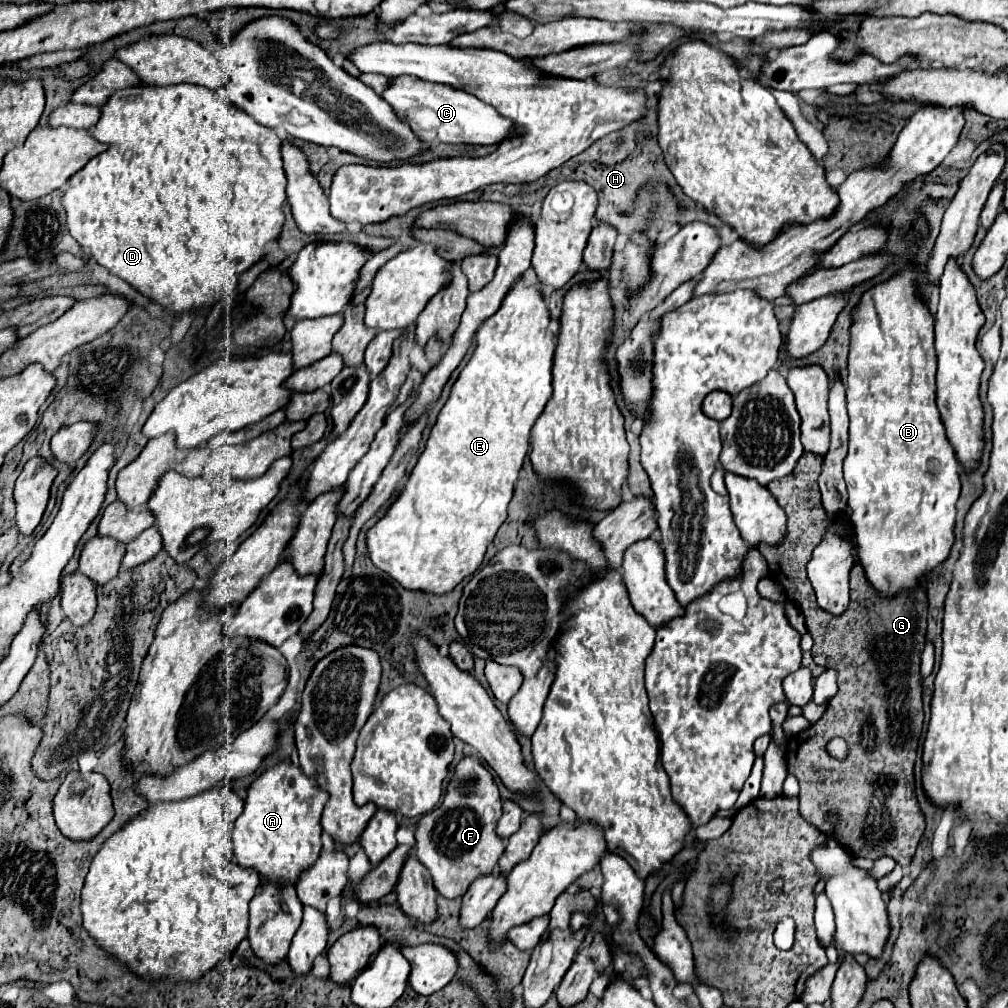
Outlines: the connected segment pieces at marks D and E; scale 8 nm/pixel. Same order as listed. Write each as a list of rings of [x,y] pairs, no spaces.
[[[183,83],[179,87],[133,87],[125,91],[117,91],[113,99],[109,99],[109,107],[101,107],[101,119],[93,131],[95,139],[107,139],[109,149],[97,155],[87,163],[73,179],[69,179],[69,189],[63,195],[63,207],[67,211],[67,227],[73,239],[93,257],[101,267],[109,269],[109,273],[127,281],[137,293],[141,293],[151,303],[157,303],[167,315],[181,313],[199,313],[211,311],[215,305],[225,301],[221,318],[229,319],[237,307],[245,303],[245,294],[239,290],[239,277],[255,265],[265,255],[265,245],[277,241],[285,223],[283,201],[285,201],[285,173],[281,161],[281,141],[273,129],[265,129],[241,109],[231,107],[217,99],[213,91],[207,87],[197,87]]]
[[[519,279],[503,299],[501,309],[479,327],[475,353],[453,383],[449,399],[431,427],[425,451],[399,491],[399,497],[365,535],[373,565],[389,573],[401,587],[445,595],[479,569],[487,545],[507,517],[513,485],[529,451],[531,427],[553,391],[551,367],[555,343],[549,323],[549,309],[539,289],[525,287],[523,279]]]

